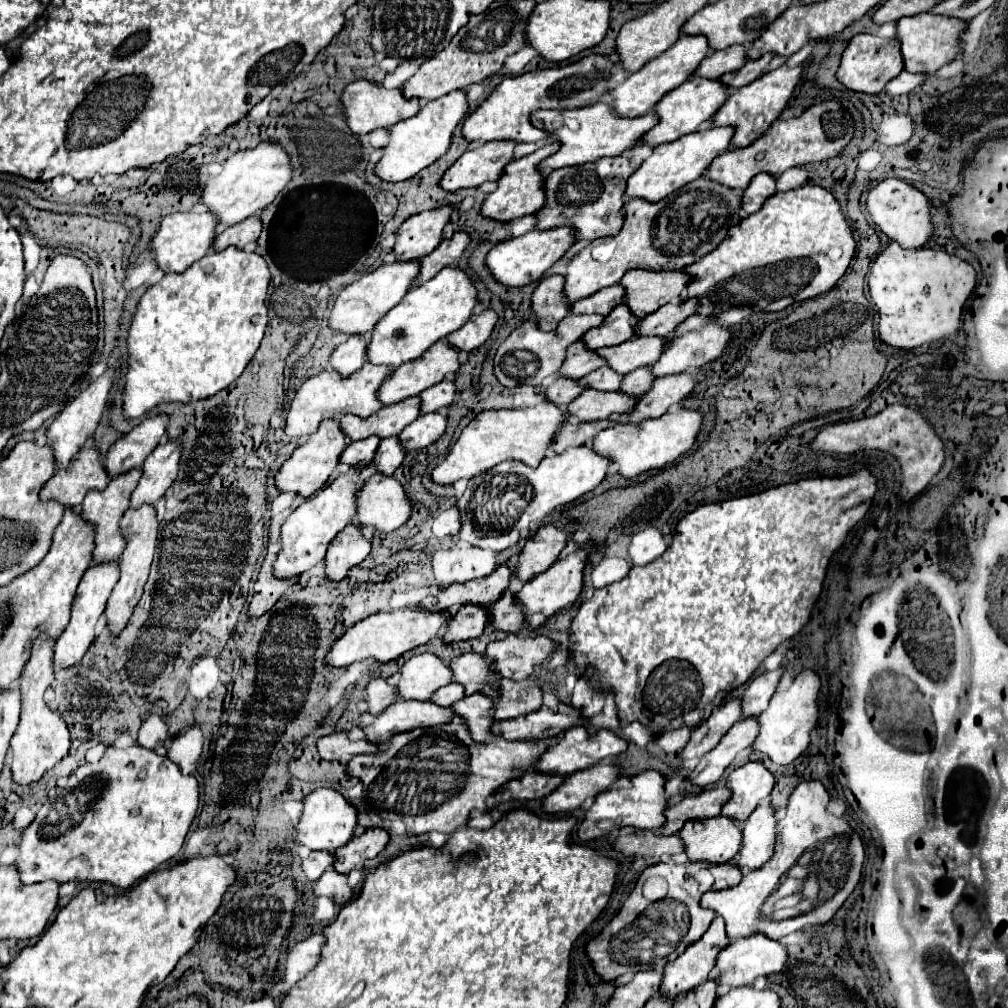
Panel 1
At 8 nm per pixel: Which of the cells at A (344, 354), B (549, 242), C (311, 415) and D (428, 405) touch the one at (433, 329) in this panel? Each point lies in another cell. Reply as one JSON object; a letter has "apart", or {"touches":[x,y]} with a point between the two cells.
{"A":{"touches":[366,348]},"B":"apart","C":{"touches":[379,364]},"D":"apart"}

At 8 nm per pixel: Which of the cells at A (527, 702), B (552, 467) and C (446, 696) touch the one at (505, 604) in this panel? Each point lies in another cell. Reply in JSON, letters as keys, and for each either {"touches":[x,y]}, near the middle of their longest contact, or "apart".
{"A":"apart","B":"apart","C":"apart"}

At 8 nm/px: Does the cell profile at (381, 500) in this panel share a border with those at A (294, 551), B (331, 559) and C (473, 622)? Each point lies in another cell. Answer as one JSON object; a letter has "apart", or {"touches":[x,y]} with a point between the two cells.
{"A":{"touches":[355,501]},"B":{"touches":[357,526]},"C":"apart"}

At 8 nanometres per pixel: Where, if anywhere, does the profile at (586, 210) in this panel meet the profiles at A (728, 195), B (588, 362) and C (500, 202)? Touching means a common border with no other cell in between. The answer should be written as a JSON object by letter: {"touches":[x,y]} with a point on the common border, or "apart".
{"A":{"touches":[623,219]},"B":"apart","C":{"touches":[544,194]}}

